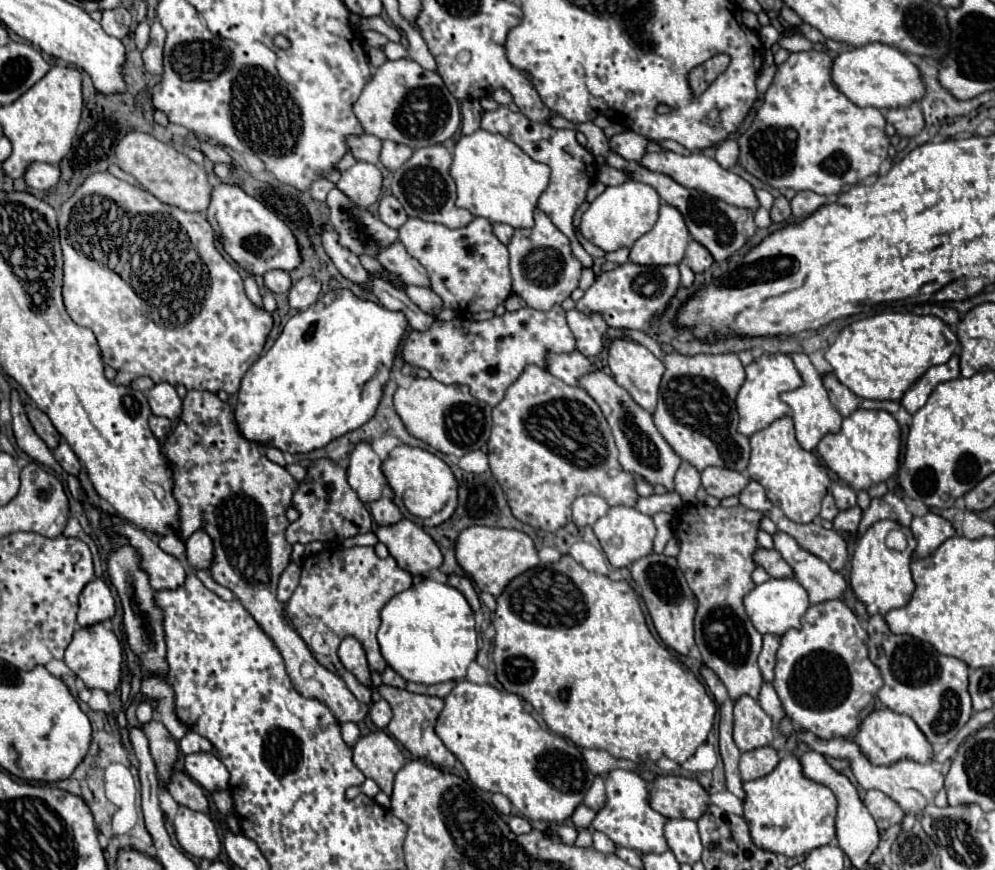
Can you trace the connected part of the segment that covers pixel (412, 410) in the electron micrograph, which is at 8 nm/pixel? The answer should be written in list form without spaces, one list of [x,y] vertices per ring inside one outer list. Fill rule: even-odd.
[[[432,377],[414,379],[410,387],[398,387],[394,393],[394,407],[406,429],[426,441],[430,447],[444,455],[462,457],[480,449],[492,429],[492,407],[470,395],[466,385],[446,385]]]

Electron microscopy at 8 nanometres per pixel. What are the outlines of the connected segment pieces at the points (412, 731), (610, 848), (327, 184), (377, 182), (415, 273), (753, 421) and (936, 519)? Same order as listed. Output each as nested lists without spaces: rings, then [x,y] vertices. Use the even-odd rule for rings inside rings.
[[[380,685],[378,687],[378,693],[382,699],[386,699],[394,711],[394,717],[388,725],[388,733],[400,741],[414,757],[418,759],[426,759],[430,761],[432,765],[438,765],[438,767],[446,767],[446,769],[452,769],[454,763],[456,763],[456,757],[444,747],[444,743],[438,739],[438,735],[434,733],[434,723],[444,707],[444,701],[440,697],[432,697],[432,695],[416,695],[416,693],[410,693],[408,689],[396,689],[396,687],[390,687],[390,685]]]
[[[592,831],[592,837],[594,837],[594,849],[598,849],[598,851],[602,851],[602,853],[614,853],[616,845],[612,843],[610,837],[606,837],[606,835],[600,833],[600,831]]]
[[[318,179],[318,181],[314,181],[312,187],[310,187],[310,195],[312,195],[312,199],[324,203],[326,197],[328,197],[328,191],[330,191],[332,187],[336,187],[336,183],[332,183],[332,181],[328,181],[328,179]]]
[[[358,161],[354,167],[342,173],[338,181],[338,189],[354,201],[354,205],[362,205],[362,209],[368,209],[374,205],[382,193],[382,173],[372,163]]]
[[[396,241],[394,245],[388,245],[386,249],[382,249],[382,253],[378,253],[376,259],[380,261],[380,265],[384,269],[388,269],[390,273],[396,273],[408,285],[430,287],[426,269],[414,257],[408,255],[408,251],[404,249],[402,243]]]
[[[764,353],[762,357],[754,359],[748,367],[746,367],[746,381],[742,383],[738,397],[736,397],[736,409],[740,415],[740,423],[738,423],[738,431],[746,437],[750,437],[752,433],[768,427],[770,423],[774,423],[776,419],[784,417],[790,413],[790,407],[786,403],[780,401],[780,393],[784,391],[792,391],[796,387],[802,385],[800,373],[796,371],[792,359],[784,353]]]
[[[928,513],[924,517],[914,517],[910,525],[914,537],[918,539],[918,547],[912,557],[926,557],[942,545],[942,541],[954,535],[954,527],[940,515]]]

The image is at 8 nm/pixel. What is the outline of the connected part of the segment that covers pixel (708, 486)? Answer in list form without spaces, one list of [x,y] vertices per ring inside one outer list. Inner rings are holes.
[[[706,467],[702,471],[702,487],[718,499],[740,495],[740,491],[748,485],[748,481],[750,479],[744,473],[726,467]]]

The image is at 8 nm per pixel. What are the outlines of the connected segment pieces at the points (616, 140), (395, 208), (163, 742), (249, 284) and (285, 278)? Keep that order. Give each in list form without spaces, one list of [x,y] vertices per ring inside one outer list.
[[[624,131],[624,133],[618,133],[618,135],[610,137],[608,145],[620,157],[624,157],[628,161],[638,161],[646,153],[648,141],[634,131]]]
[[[384,195],[384,197],[380,199],[380,209],[378,209],[378,213],[380,213],[380,219],[382,219],[388,227],[394,227],[394,229],[402,227],[402,225],[406,223],[406,219],[408,219],[406,211],[402,209],[400,201],[398,201],[394,195]]]
[[[150,721],[146,725],[142,725],[142,731],[150,743],[150,753],[152,759],[158,767],[158,777],[160,777],[160,785],[166,785],[172,765],[178,757],[178,743],[176,739],[168,733],[168,729],[160,723],[160,721]]]
[[[248,275],[248,277],[244,279],[244,287],[246,287],[246,295],[248,295],[256,305],[262,305],[262,295],[260,295],[258,285],[256,285],[256,281],[252,279],[252,275]]]
[[[268,271],[264,273],[264,283],[272,293],[288,293],[290,291],[290,275],[286,271]]]

